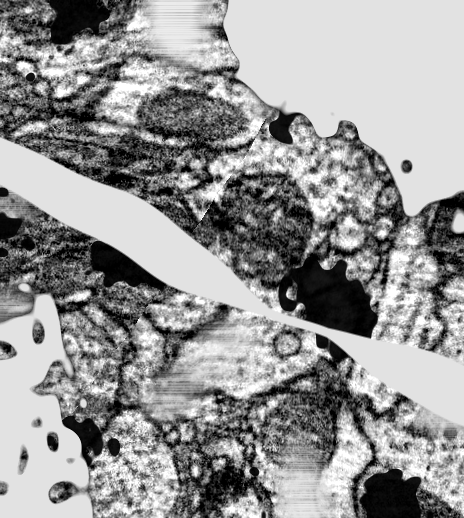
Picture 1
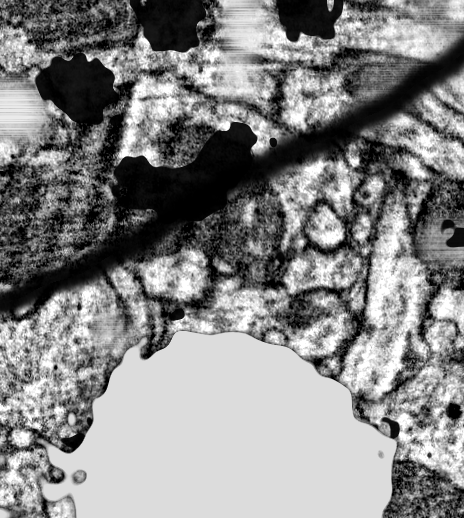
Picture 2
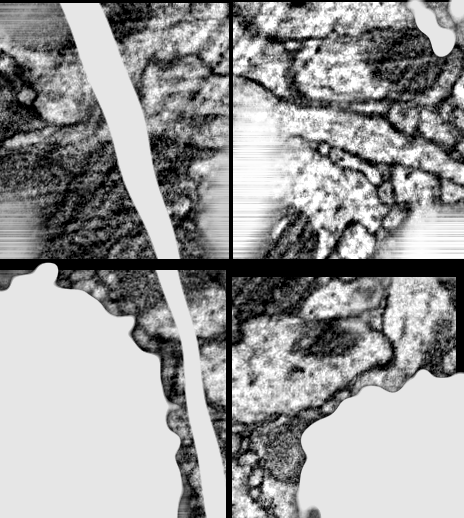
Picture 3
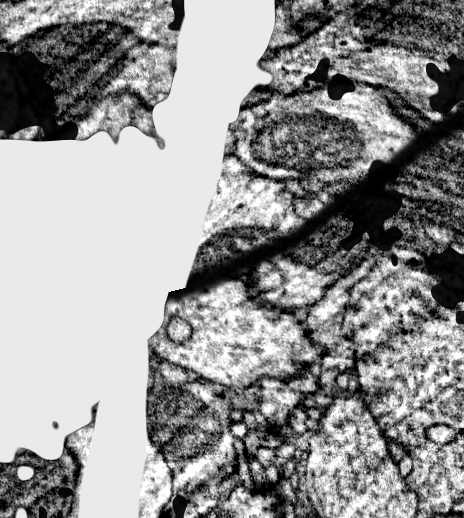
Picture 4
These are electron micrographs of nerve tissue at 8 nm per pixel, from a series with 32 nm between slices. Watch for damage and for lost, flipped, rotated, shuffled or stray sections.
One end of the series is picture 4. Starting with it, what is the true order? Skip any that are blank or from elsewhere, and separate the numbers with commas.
4, 1, 2, 3

